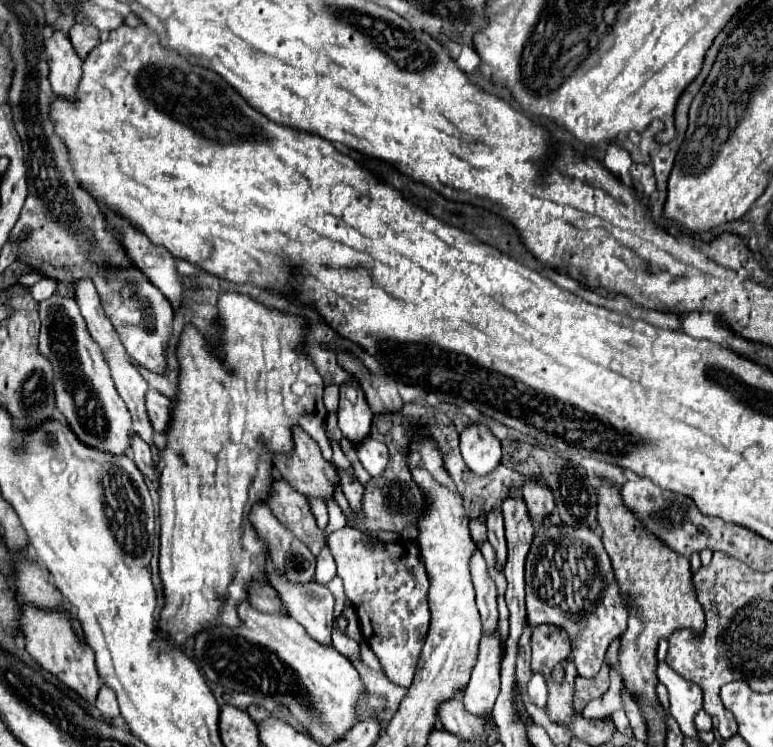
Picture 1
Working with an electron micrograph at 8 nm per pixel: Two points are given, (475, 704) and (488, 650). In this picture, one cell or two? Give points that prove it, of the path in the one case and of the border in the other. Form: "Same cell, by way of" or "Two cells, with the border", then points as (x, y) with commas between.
Same cell, by way of (483, 654)

